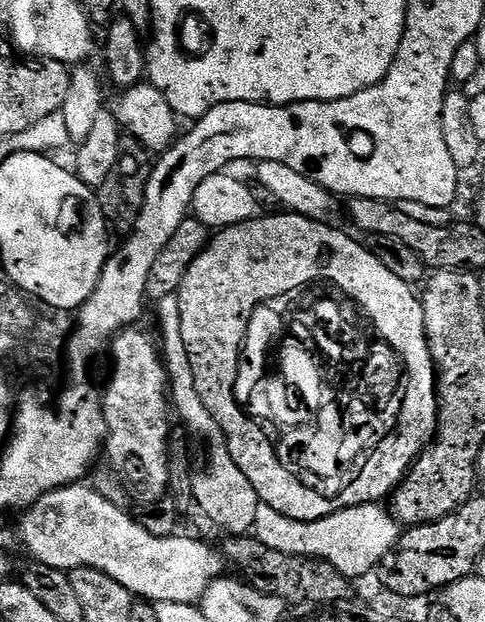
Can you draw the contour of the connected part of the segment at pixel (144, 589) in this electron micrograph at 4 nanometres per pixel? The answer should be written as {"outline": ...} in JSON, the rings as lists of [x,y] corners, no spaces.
{"outline":[[[87,483],[66,485],[40,497],[19,521],[23,545],[51,571],[96,569],[121,583],[136,598],[148,603],[168,601],[193,605],[202,602],[208,587],[224,576],[225,558],[198,536],[149,535],[134,516],[102,497]]]}

